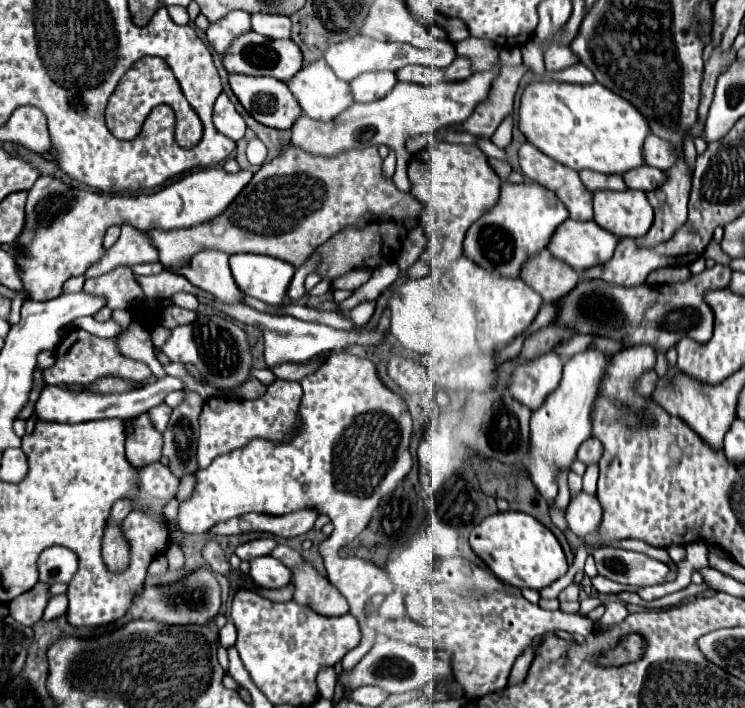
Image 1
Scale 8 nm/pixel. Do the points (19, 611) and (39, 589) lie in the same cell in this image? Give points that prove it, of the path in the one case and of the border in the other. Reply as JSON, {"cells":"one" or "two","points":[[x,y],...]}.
{"cells":"one","points":[[23,604]]}

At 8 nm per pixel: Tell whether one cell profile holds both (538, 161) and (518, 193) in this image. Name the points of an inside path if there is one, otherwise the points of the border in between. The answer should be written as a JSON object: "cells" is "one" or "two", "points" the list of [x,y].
{"cells":"two","points":[[528,180],[555,192],[556,196],[560,198],[561,203],[564,203],[568,209],[570,219]]}

